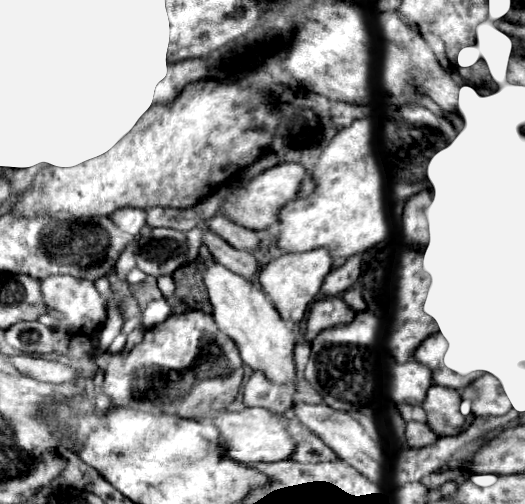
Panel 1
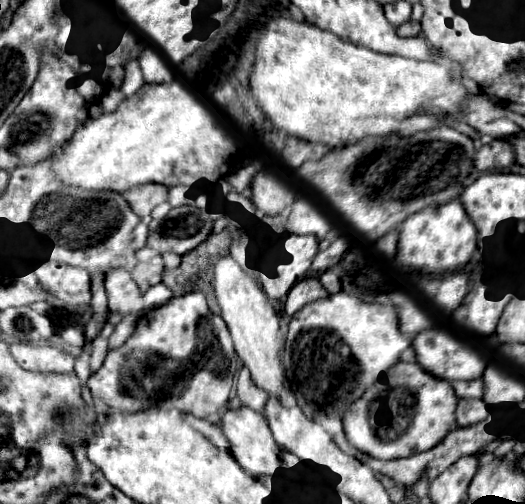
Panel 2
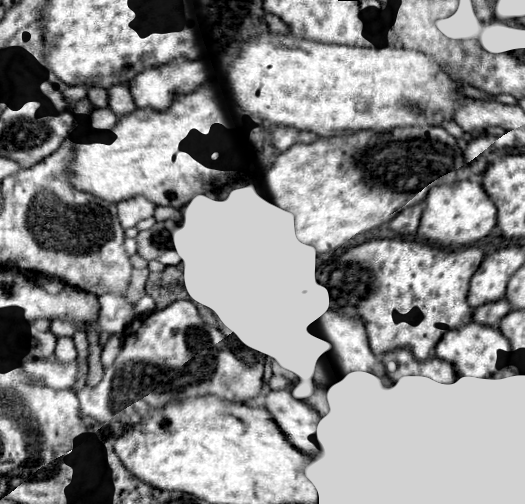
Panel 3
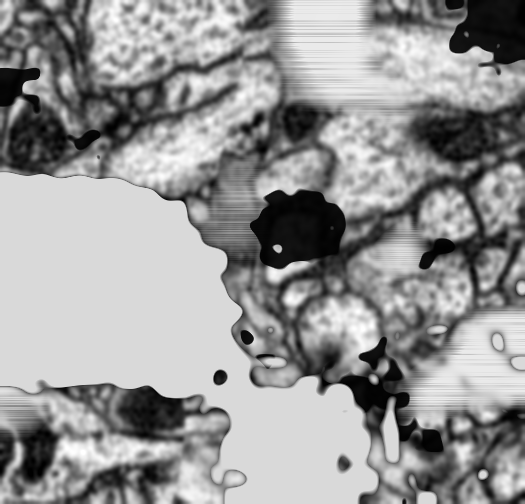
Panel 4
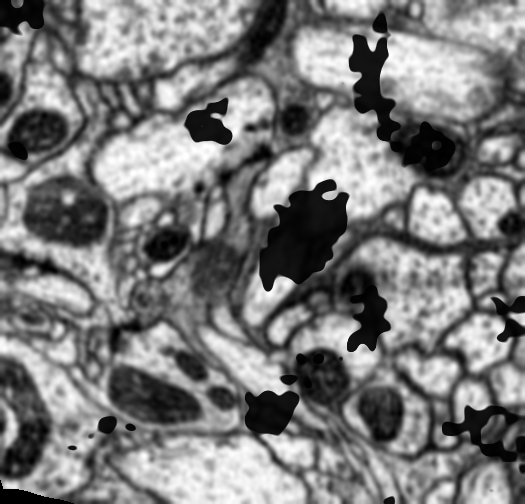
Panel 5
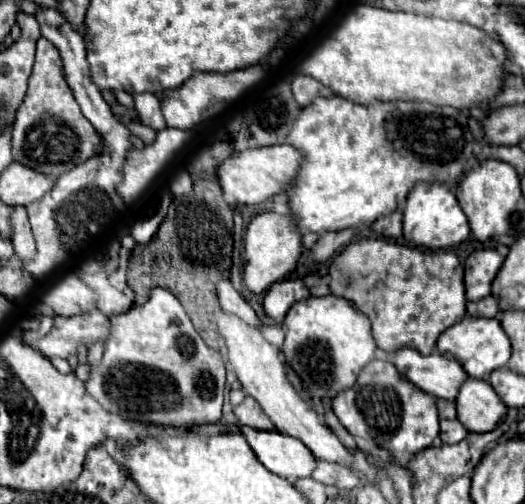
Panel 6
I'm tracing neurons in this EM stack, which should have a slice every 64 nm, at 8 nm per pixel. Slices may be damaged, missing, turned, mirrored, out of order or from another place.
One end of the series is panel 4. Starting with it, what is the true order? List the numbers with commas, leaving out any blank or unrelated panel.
4, 6, 5, 3, 2, 1

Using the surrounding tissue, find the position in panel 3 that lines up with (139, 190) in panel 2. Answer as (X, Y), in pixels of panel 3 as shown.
(126, 206)

